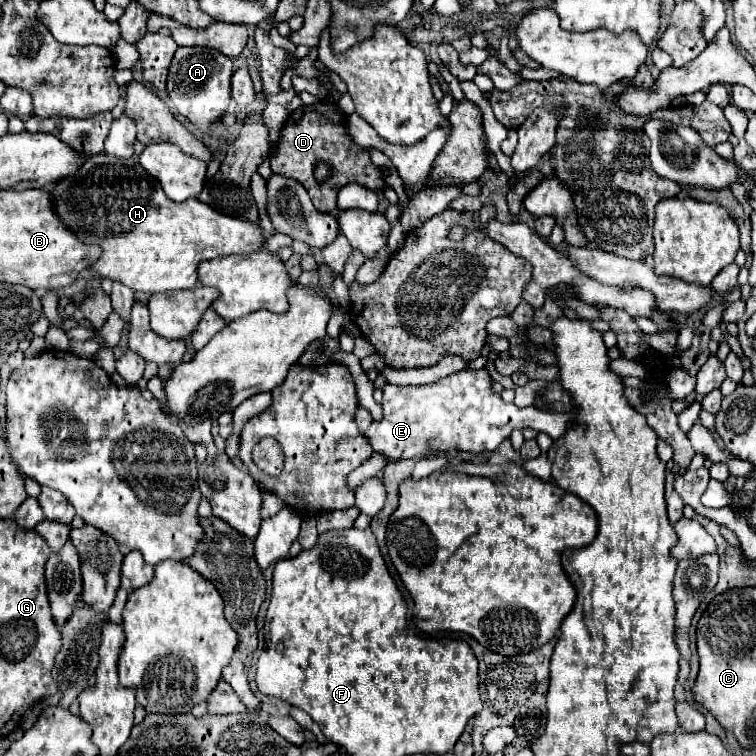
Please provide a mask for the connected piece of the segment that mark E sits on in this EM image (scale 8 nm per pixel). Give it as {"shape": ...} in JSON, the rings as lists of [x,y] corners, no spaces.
{"shape":[[[486,368],[464,370],[450,374],[438,382],[424,386],[392,386],[382,388],[382,420],[372,422],[366,430],[366,438],[374,452],[386,458],[386,464],[422,458],[432,452],[468,450],[468,452],[494,452],[514,428],[534,428],[546,432],[550,438],[560,438],[570,426],[568,414],[542,412],[540,408],[528,406],[518,408],[506,404],[500,394],[492,388],[492,376]]]}

